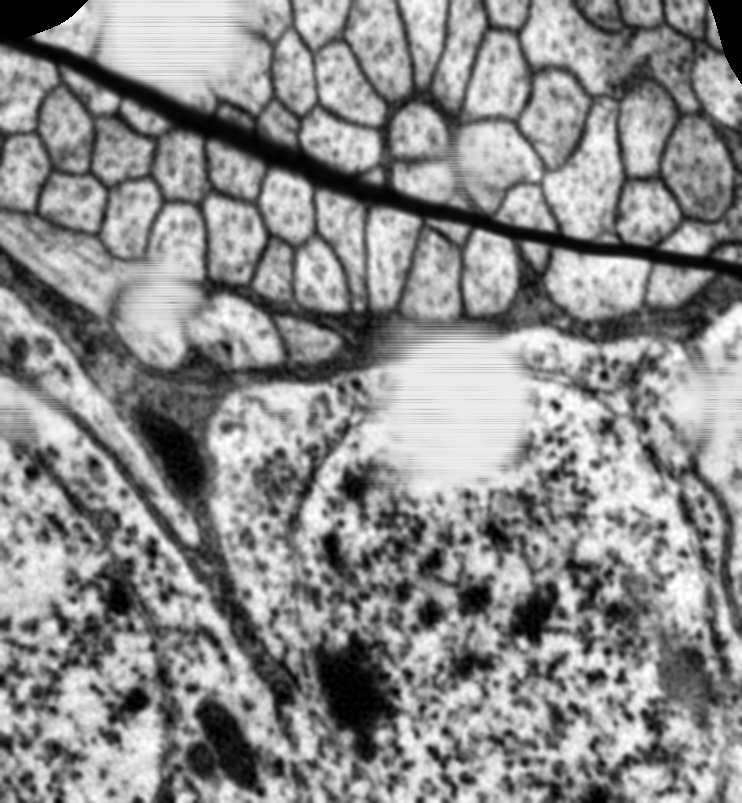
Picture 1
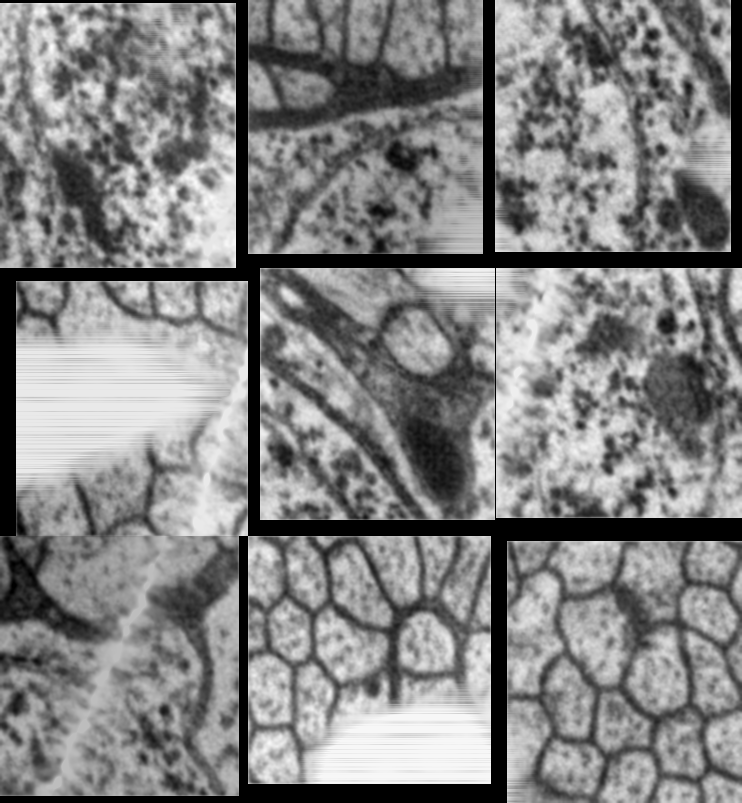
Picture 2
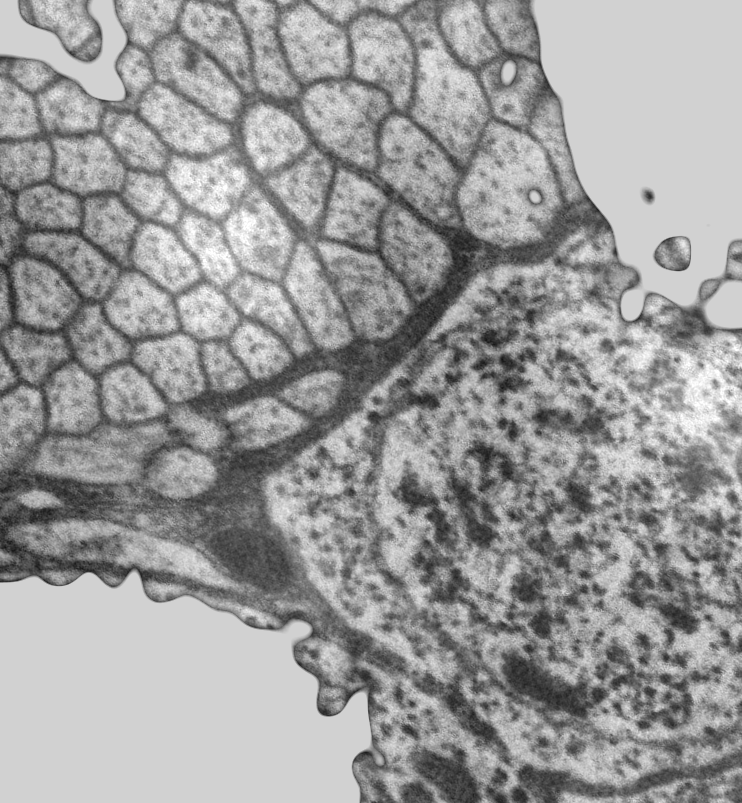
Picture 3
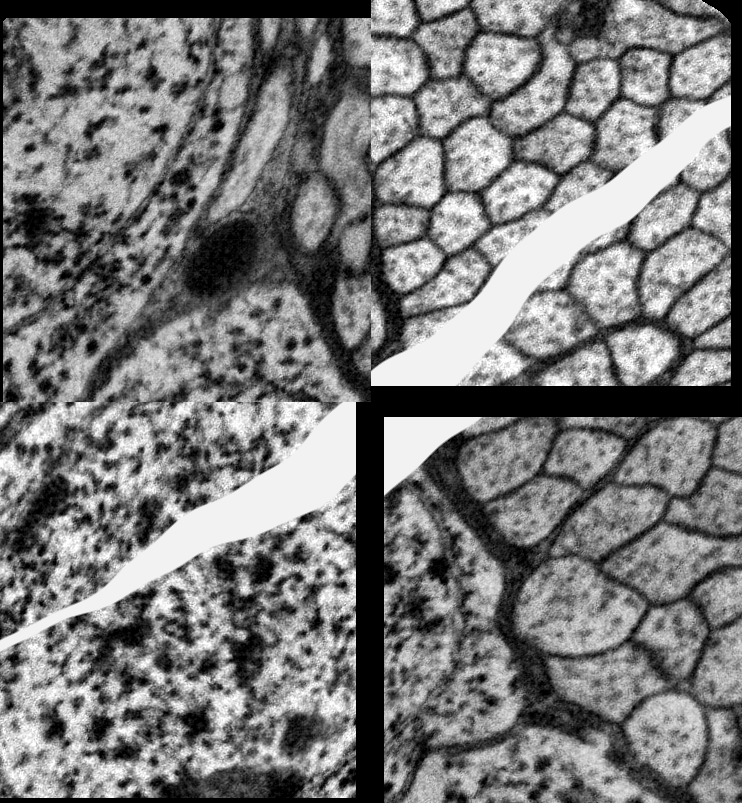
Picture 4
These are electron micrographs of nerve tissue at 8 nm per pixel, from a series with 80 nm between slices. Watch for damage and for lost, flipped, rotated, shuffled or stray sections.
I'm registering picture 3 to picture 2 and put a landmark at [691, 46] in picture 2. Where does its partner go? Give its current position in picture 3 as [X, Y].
[338, 643]

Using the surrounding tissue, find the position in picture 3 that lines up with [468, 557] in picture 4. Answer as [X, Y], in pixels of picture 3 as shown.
[476, 313]

